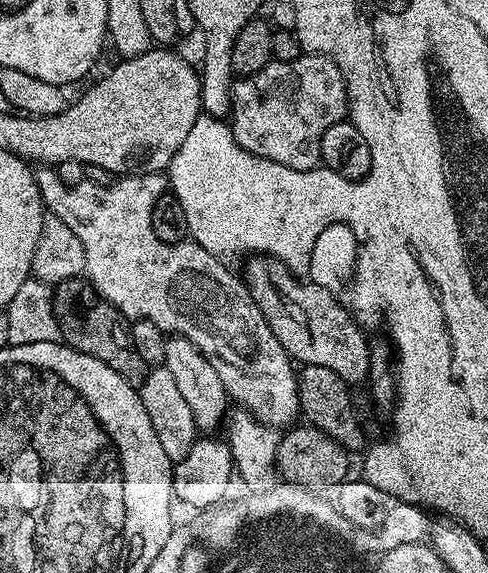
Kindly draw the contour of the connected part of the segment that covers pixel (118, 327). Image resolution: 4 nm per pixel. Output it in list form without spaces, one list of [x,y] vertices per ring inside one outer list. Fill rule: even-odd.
[[[79,276],[57,283],[54,308],[61,341],[65,345],[71,346],[76,352],[84,352],[84,356],[100,360],[100,364],[108,364],[108,368],[112,368],[116,376],[124,376],[130,386],[141,387],[148,367],[144,360],[140,360],[140,352],[132,348],[129,325],[113,304],[98,295],[98,289],[89,280]]]

